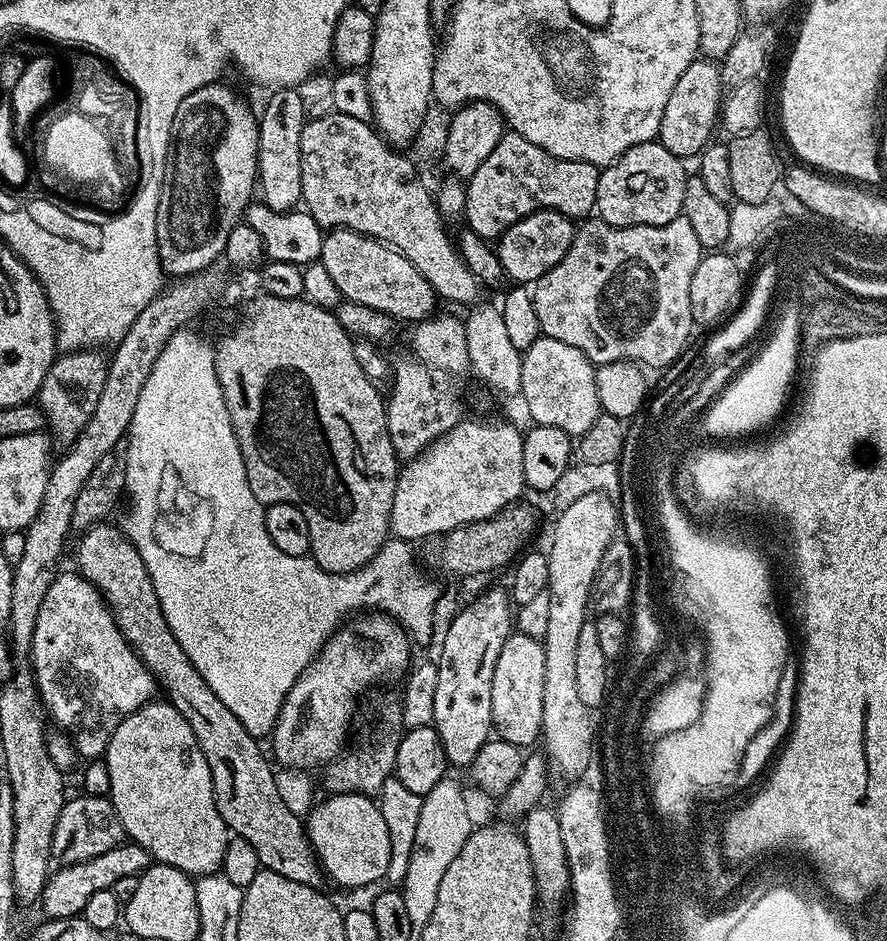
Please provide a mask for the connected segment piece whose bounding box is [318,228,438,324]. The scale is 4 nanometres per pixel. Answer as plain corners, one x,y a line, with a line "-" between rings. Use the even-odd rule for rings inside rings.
349,228
331,229
322,242
318,263
326,266
331,281
338,286
344,300
370,306
395,321
404,320
409,324
417,324
435,313
438,297
433,287
409,259
383,241
363,236

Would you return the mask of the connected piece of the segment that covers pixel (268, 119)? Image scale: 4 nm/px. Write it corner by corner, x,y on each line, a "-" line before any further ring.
295,87
277,88
258,112
258,196
275,212
291,212
302,200
302,130
306,117

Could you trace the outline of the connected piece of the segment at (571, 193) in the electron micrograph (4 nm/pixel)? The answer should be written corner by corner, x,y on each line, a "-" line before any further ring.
505,131
498,146
494,146
494,154
490,154
490,158
486,158
486,162
482,162
482,166
478,166
478,170
474,170
474,174
467,177
464,211
467,227
476,231
482,239
496,242
507,228
514,226
523,216
528,216
531,212
551,210
561,212
569,218
587,217
596,206
600,174
601,169
595,164
558,158
542,150
542,146
534,146
534,142
526,142
526,138
522,138
516,132

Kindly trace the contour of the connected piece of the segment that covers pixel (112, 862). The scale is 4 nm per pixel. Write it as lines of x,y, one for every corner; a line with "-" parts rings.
125,842
119,844
114,850
106,850
106,854
98,854
98,858
90,858
86,862
57,867
49,875
44,887
42,897
44,916
53,920
79,917
84,911
86,902
90,902
90,897
98,894
98,890
112,888
114,882
119,882
122,878
139,876
145,868
149,867
149,864
150,857
145,848
131,842

